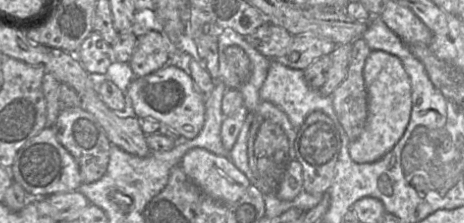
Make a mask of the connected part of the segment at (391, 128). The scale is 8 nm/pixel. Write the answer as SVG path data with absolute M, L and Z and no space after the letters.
M382 50L371 51L364 65L363 77L368 116L360 136L349 144L350 157L358 164L375 162L395 146L406 130L412 109L410 79L397 56Z

